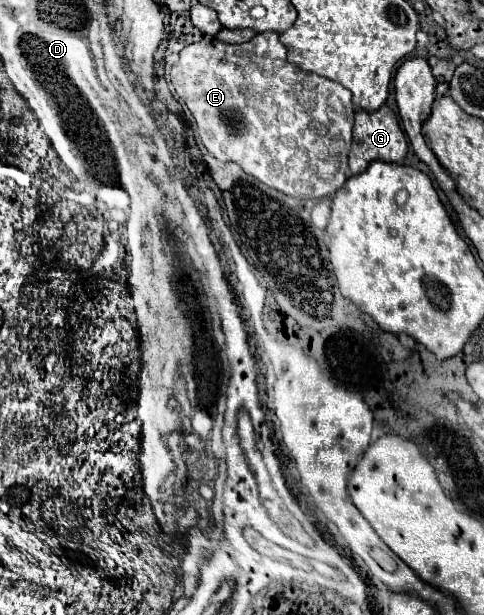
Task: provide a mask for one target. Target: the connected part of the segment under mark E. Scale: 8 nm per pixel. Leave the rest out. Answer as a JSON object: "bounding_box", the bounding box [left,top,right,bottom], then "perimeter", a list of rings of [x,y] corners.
{"bounding_box":[171,33,355,199],"perimeter":[[[259,33],[241,45],[215,39],[187,45],[173,63],[171,83],[195,117],[205,149],[219,161],[239,163],[247,175],[267,187],[297,199],[321,199],[333,195],[351,177],[347,165],[355,115],[351,91],[341,83],[291,65],[277,33]]]}

